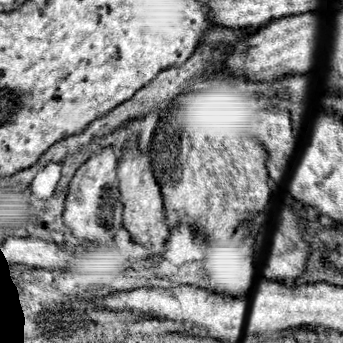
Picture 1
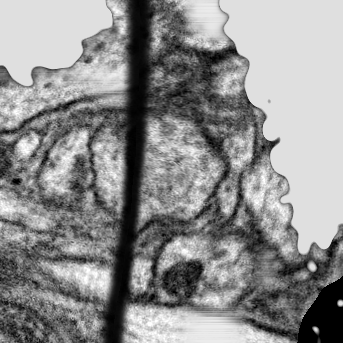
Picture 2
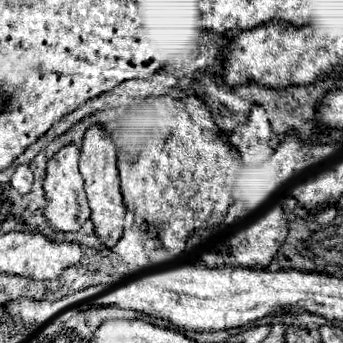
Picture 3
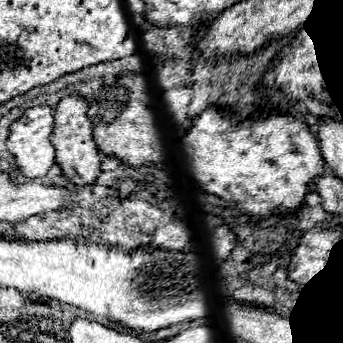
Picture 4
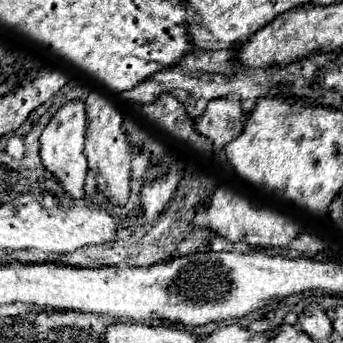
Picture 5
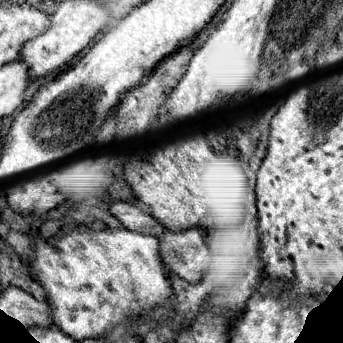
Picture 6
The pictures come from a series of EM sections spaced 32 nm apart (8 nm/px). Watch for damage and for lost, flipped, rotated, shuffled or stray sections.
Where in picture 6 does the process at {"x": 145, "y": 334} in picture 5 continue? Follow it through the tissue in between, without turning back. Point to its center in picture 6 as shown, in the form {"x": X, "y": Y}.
{"x": 73, "y": 26}

